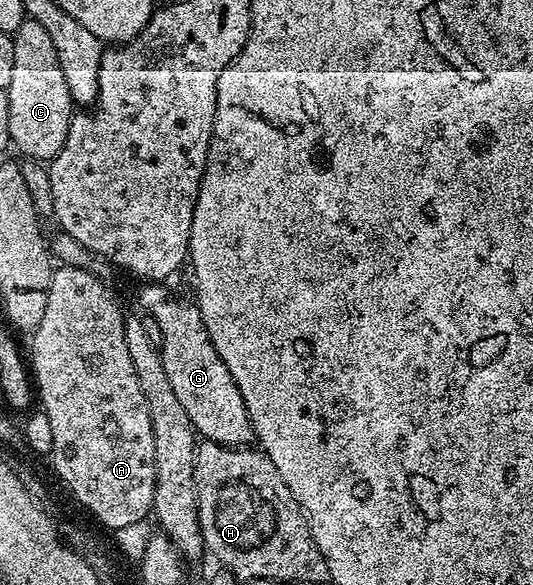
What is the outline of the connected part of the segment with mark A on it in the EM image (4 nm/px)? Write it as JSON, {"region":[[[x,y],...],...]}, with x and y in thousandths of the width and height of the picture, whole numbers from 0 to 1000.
{"region":[[[116,453],[101,460],[99,477],[88,499],[88,526],[81,526],[81,547],[73,547],[68,564],[60,566],[62,619],[58,612],[58,639],[66,648],[66,674],[73,682],[75,699],[96,718],[96,745],[99,747],[99,774],[96,788],[107,802],[111,815],[122,822],[122,831],[144,850],[152,865],[161,865],[205,909],[233,903],[242,896],[270,892],[281,884],[291,848],[291,738],[283,738],[283,711],[276,704],[276,684],[268,684],[268,663],[261,663],[261,643],[253,643],[253,627],[246,622],[246,609],[238,602],[235,579],[236,532],[227,532],[223,518],[212,511],[212,503],[182,477],[180,467],[150,462],[139,455]]]}

